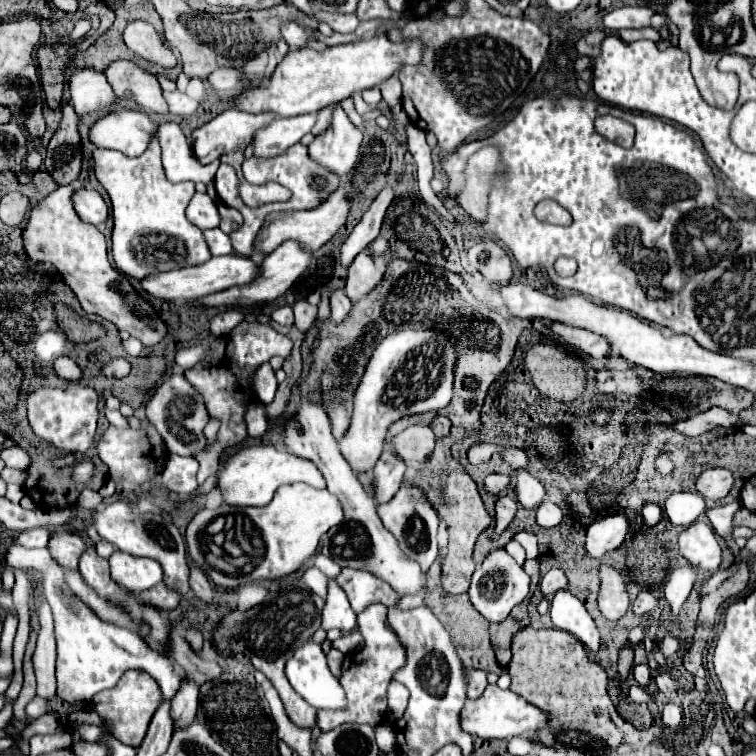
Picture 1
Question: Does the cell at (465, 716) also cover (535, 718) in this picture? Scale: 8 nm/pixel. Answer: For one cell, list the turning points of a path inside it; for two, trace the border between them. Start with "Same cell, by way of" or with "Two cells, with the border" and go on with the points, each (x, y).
Same cell, by way of (534, 716)

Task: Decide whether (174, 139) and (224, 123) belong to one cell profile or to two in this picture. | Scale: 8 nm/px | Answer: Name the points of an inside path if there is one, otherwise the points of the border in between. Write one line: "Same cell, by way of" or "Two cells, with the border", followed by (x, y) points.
Two cells, with the border (189, 137), (191, 140), (191, 146), (194, 155), (198, 158), (198, 161), (200, 161), (200, 163), (207, 165), (213, 163), (215, 160), (219, 160)

